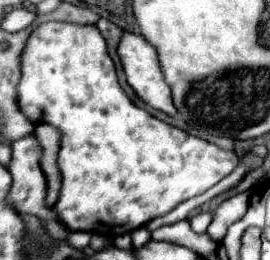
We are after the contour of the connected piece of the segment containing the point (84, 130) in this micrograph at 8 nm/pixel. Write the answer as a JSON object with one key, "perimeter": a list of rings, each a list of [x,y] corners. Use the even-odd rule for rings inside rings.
{"perimeter":[[[45,22],[37,26],[21,54],[21,72],[23,74],[17,84],[21,112],[33,122],[57,126],[63,134],[57,160],[63,174],[63,186],[53,210],[59,212],[59,220],[71,230],[105,232],[107,220],[109,238],[133,232],[149,220],[171,212],[177,204],[203,194],[229,176],[239,164],[235,152],[191,136],[137,108],[119,86],[115,64],[107,54],[99,28],[95,26],[77,26],[67,22]]]}

